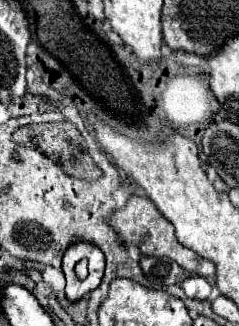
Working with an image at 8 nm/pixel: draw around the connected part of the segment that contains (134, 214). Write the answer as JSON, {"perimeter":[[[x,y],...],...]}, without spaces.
{"perimeter":[[[132,196],[126,204],[126,208],[114,212],[110,218],[108,218],[110,226],[118,232],[120,236],[120,242],[122,244],[134,244],[142,250],[142,254],[146,256],[156,256],[156,258],[170,258],[174,260],[176,264],[180,264],[184,270],[192,272],[192,274],[198,274],[198,276],[204,276],[208,278],[212,284],[216,280],[216,264],[210,262],[210,260],[204,260],[200,258],[194,250],[182,246],[174,234],[174,226],[170,220],[166,220],[166,216],[162,216],[162,212],[154,206],[154,202],[146,196]]]}

